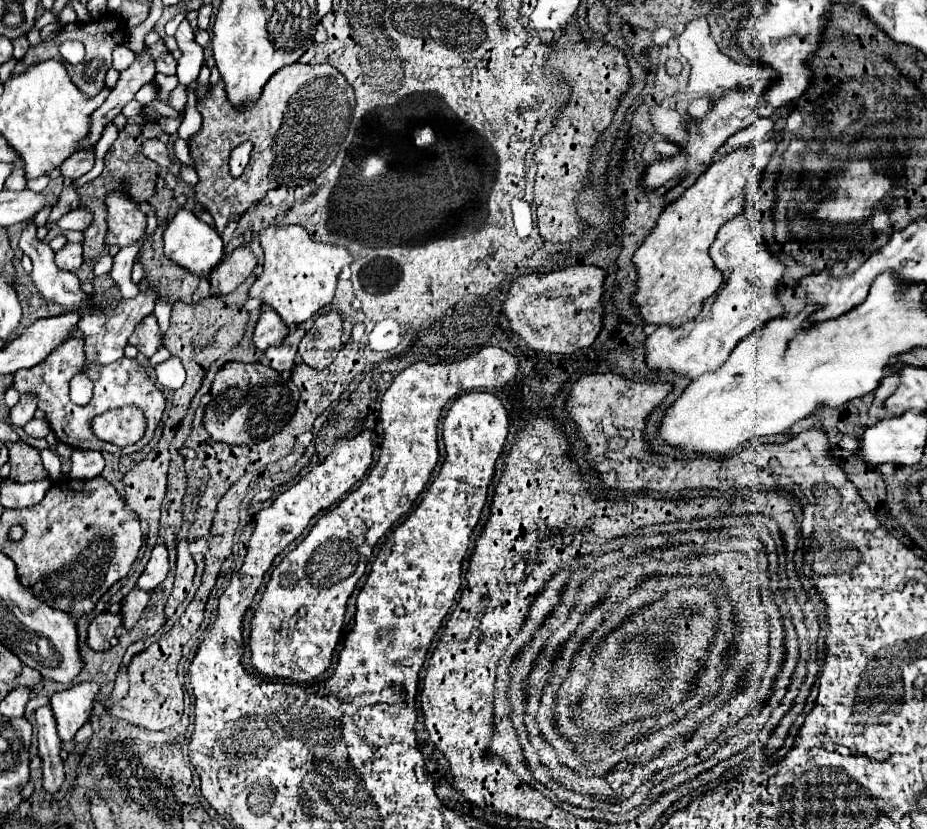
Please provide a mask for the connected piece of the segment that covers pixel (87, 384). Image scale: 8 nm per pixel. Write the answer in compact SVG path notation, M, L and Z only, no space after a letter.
M78 373L70 382L70 398L76 405L86 405L92 399L92 381Z

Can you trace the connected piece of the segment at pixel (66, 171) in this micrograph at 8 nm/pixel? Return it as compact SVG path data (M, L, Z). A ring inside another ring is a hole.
M78 151L74 153L68 161L64 161L64 165L60 165L60 173L62 177L68 177L68 179L78 179L82 177L84 173L88 173L94 165L94 153L92 151Z

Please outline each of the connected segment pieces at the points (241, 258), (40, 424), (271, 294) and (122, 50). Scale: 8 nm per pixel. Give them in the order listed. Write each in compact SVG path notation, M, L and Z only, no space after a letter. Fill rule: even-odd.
M240 245L228 255L210 275L210 285L216 287L216 295L224 295L234 291L258 265L256 255L248 245Z
M32 419L24 425L24 431L34 439L44 439L50 433L50 425L44 419Z
M302 225L268 227L260 231L260 243L264 249L264 269L250 287L250 297L262 299L290 327L304 323L332 301L340 271L354 261L346 247L314 241Z
M118 45L114 49L114 63L112 63L112 67L116 71L124 71L124 69L128 69L132 65L134 59L136 59L136 55L132 55L132 51L126 45Z

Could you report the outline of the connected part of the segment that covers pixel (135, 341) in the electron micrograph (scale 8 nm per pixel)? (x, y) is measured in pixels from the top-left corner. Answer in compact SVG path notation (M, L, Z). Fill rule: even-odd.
M152 313L148 317L144 317L144 321L136 327L136 331L130 337L130 343L148 359L162 347L162 333L160 333L160 327Z

